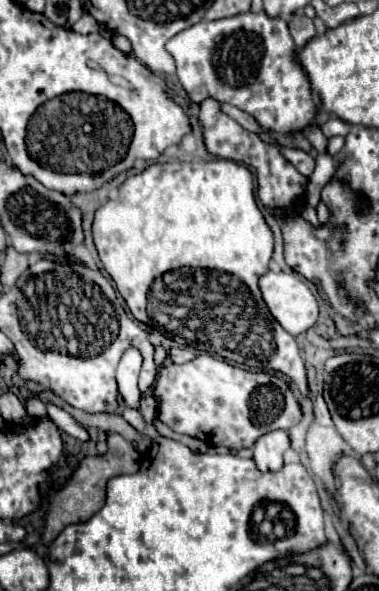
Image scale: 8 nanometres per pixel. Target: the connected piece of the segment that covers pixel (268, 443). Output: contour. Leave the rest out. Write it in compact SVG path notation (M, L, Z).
M275 430L271 434L261 436L255 446L255 462L261 472L277 472L283 468L283 452L289 448L289 436L285 430Z

